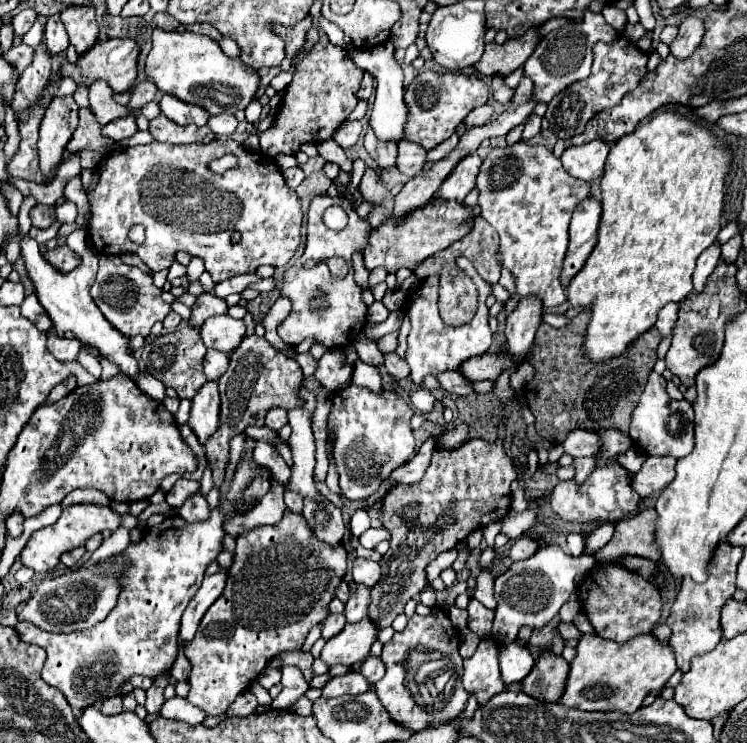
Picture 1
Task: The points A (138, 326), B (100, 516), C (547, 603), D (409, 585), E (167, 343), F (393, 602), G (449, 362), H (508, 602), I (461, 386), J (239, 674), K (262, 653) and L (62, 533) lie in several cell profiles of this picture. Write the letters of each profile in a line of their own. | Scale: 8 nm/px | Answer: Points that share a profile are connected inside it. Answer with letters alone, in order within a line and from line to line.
A
B L
C H
D F
E
G
I
J K

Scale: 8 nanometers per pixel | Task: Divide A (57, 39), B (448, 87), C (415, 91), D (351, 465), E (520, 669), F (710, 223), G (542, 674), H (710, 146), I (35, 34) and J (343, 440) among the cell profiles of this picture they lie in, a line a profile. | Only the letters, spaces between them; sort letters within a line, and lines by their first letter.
A
B C
D J
E
F H
G
I

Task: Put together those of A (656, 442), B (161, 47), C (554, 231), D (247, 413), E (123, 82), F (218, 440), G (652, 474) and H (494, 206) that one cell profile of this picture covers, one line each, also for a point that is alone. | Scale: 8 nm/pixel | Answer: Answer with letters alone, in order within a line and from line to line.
A
B
C H
D F
E
G

